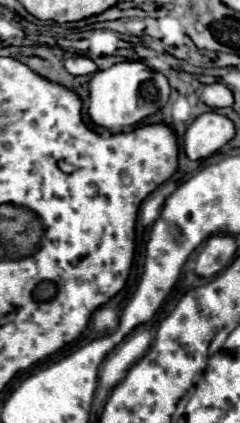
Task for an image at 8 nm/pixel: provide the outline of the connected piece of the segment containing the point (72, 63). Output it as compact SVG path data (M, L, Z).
M72 56L72 58L68 58L66 60L66 70L70 72L70 74L74 74L74 76L82 76L82 74L94 74L98 68L96 68L96 64L88 58L88 56Z

